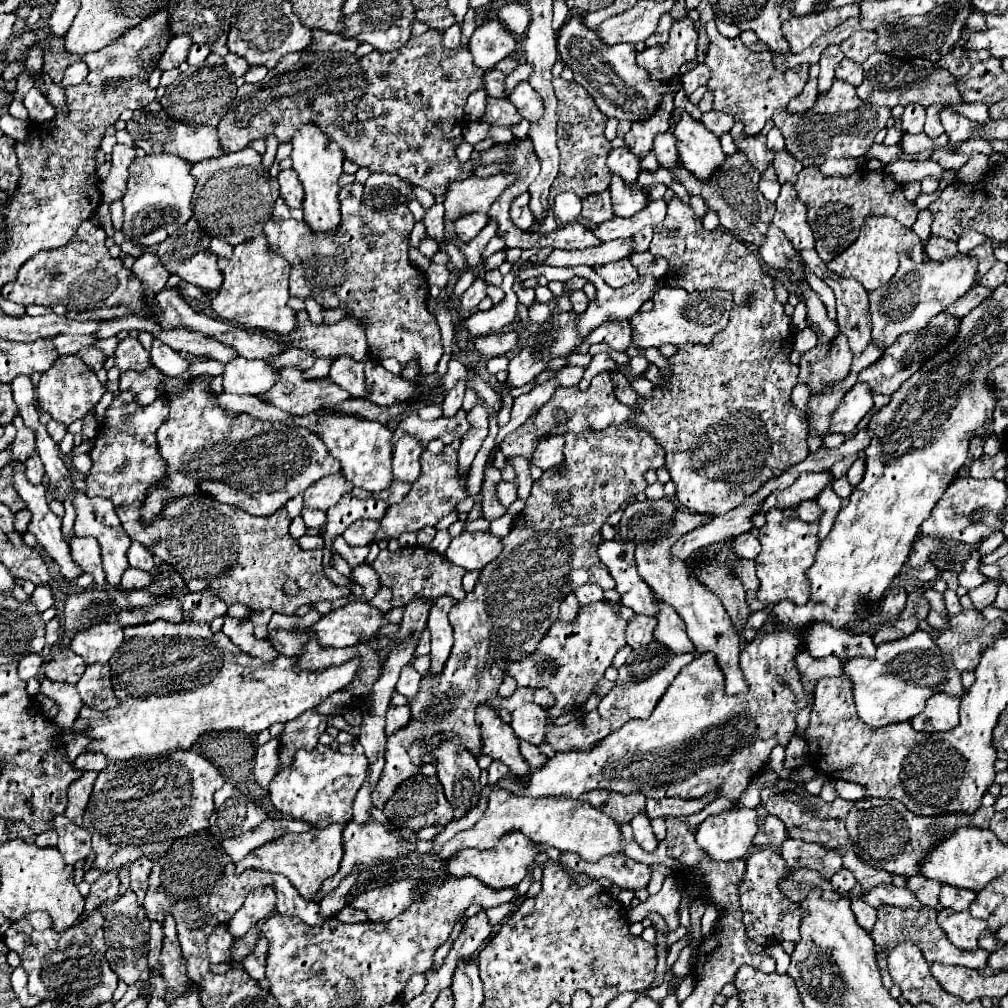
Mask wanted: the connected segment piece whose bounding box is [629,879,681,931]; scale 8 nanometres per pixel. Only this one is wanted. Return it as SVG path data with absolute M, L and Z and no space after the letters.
M665 879L663 887L657 895L649 897L647 901L639 903L635 909L629 911L629 923L642 922L649 911L657 911L669 931L675 931L679 927L679 901L681 901L681 885L677 885L677 879Z

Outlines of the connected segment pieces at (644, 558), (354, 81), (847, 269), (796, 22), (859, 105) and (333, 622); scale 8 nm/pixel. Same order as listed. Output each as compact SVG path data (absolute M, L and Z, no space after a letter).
M681 511L673 517L673 531L667 539L659 541L659 543L639 543L635 549L635 559L637 559L637 567L639 567L639 575L643 577L643 581L653 589L653 593L663 599L667 605L671 605L679 617L685 621L687 627L687 635L691 639L691 643L695 645L697 653L713 653L717 659L717 665L721 667L723 675L725 675L725 693L733 695L739 691L747 691L747 683L745 677L741 673L739 667L739 637L737 633L733 633L733 625L729 621L729 615L723 607L723 603L699 581L689 581L689 575L685 573L685 561L669 561L669 549L673 547L673 541L677 541L677 537L685 535L687 531L693 531L695 527L703 525L711 521L711 517L707 515L693 515L689 511Z
M429 29L425 31L423 35L419 37L411 37L403 47L395 49L395 51L389 51L389 53L369 53L361 59L355 59L353 53L349 51L337 51L337 53L331 53L331 51L301 51L301 53L289 53L285 55L269 73L263 81L259 83L245 83L237 89L237 95L229 107L229 111L225 113L225 117L219 121L217 125L217 135L219 135L219 143L221 143L221 149L225 149L225 153L235 153L239 149L245 149L249 141L253 139L269 139L269 137L277 137L279 143L291 143L291 137L295 135L295 131L301 127L301 125L307 125L307 123L313 123L317 127L321 127L321 131L331 139L335 141L345 159L347 161L353 161L357 163L359 167L365 167L369 169L371 173L393 173L393 175L399 175L401 179L409 181L411 185L417 185L417 187L423 187L427 189L429 193L433 195L443 195L449 181L457 181L457 179L465 179L473 173L473 165L471 161L467 163L459 163L455 159L455 147L461 143L463 135L463 127L465 127L465 117L463 117L463 107L465 107L465 101L467 97L477 91L477 89L485 89L485 83L483 83L483 77L485 77L485 71L479 69L475 63L473 63L473 57L471 57L471 51L467 47L459 47L459 49L445 49L443 47L443 33L437 31L437 29Z
M867 217L859 231L857 241L853 245L849 245L833 261L829 261L827 267L835 275L845 277L845 279L855 279L867 291L873 291L873 289L885 285L895 275L901 253L909 253L911 257L919 255L919 259L923 259L923 247L921 247L919 237L891 217Z
M846 5L841 8L823 11L823 13L819 13L819 15L817 15L817 13L811 13L811 15L803 15L803 17L791 17L789 21L785 21L785 23L781 25L781 31L783 31L783 37L787 37L787 41L789 41L791 53L801 53L801 51L803 51L805 47L809 47L815 39L821 37L821 35L825 35L825 33L827 33L827 29L835 29L837 25L841 25L841 23L846 21L851 16L856 16L856 10L855 15L853 15L851 5Z
M835 79L829 93L825 93L825 97L817 97L809 111L789 115L787 109L779 109L773 115L773 123L781 129L787 151L805 167L813 167L821 165L825 159L863 157L871 149L875 135L887 125L889 117L889 107L875 107L861 101L853 85Z
M351 601L345 607L323 615L313 629L317 633L319 645L349 647L359 639L377 635L387 623L387 613L371 607L365 601Z

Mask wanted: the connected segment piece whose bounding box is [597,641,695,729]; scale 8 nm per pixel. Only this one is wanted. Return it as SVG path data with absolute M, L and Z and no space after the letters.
M651 641L649 645L643 645L641 649L633 649L633 653L627 657L625 665L619 669L619 677L615 681L615 687L601 699L599 703L599 715L605 717L611 723L611 729L619 729L629 719L645 719L653 713L657 701L667 691L675 675L689 665L695 659L695 653L671 653L663 643Z

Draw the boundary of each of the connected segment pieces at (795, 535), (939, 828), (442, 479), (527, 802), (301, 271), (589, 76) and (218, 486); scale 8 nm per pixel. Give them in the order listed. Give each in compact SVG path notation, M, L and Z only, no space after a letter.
M771 509L765 513L765 525L759 529L761 553L755 559L759 589L757 599L761 603L775 605L779 601L793 601L795 605L803 605L809 599L809 581L805 577L809 565L813 565L819 543L817 543L819 523L805 523L793 513L793 509Z
M985 793L983 803L975 813L947 813L935 817L921 817L907 811L907 807L901 805L901 801L865 797L853 803L853 809L847 815L847 831L859 859L875 865L875 869L911 877L921 873L921 865L925 857L955 829L959 827L989 829L989 821L995 813L993 805L995 805L995 797L991 793Z
M456 439L453 443L445 445L445 449L441 453L433 454L423 451L419 481L411 487L411 491L405 495L405 499L401 503L391 505L385 511L385 515L379 519L379 529L373 539L375 543L379 543L383 539L385 541L399 539L399 535L403 531L419 531L425 525L437 525L437 521L441 521L445 515L457 511L457 503L467 497L463 477L459 473L459 465L457 465L459 447L460 439Z
M495 789L489 795L489 807L483 813L483 817L475 823L473 829L465 833L457 833L451 841L447 841L441 849L441 859L451 857L453 853L475 847L475 849L489 849L497 843L497 837L507 831L521 831L525 833L533 843L543 843L549 847L555 847L559 851L575 853L581 857L585 863L597 863L607 855L617 855L623 853L623 843L625 837L619 829L619 825L607 817L605 813L593 809L591 805L579 801L579 799L569 799L569 797L529 797L529 799L519 799L517 795L505 791L505 789Z
M361 183L345 185L339 191L339 205L341 205L341 233L333 233L333 237L317 237L315 233L309 233L309 227L305 221L295 221L289 213L287 203L279 197L275 201L273 217L265 225L263 233L269 245L269 251L273 255L283 257L291 265L291 277L289 277L289 289L295 297L313 297L321 307L337 307L339 303L347 303L351 309L351 315L357 319L365 319L367 323L367 343L369 343L369 355L371 359L387 359L395 357L401 365L411 361L413 357L419 359L421 373L435 373L437 361L443 355L441 345L441 333L435 317L427 311L427 299L429 299L429 285L425 281L423 271L415 269L407 259L407 245L401 243L401 233L409 233L415 225L415 217L407 209L407 205L395 205L393 209L365 209L361 205Z
M575 13L571 15L561 29L557 31L557 49L561 55L561 61L573 71L575 81L579 85L583 85L587 89L587 93L595 99L599 111L607 117L615 117L615 119L629 119L629 121L643 121L649 115L653 115L655 107L659 105L659 97L663 93L673 93L675 97L675 109L673 113L681 113L681 111L689 111L691 117L695 117L697 121L701 119L701 111L697 105L693 105L689 101L689 97L685 95L685 91L681 89L681 85L675 83L675 87L653 81L645 69L641 69L635 61L637 57L637 49L629 43L617 43L617 45L607 45L599 39L595 29L589 29L583 23L583 15Z
M205 377L191 381L185 391L175 391L167 395L167 399L171 409L157 429L157 443L169 467L169 485L149 489L141 511L145 523L161 513L165 499L197 489L251 515L275 513L315 481L341 471L337 459L331 457L311 429L285 425L281 421L259 421L217 407L209 385L205 385Z

